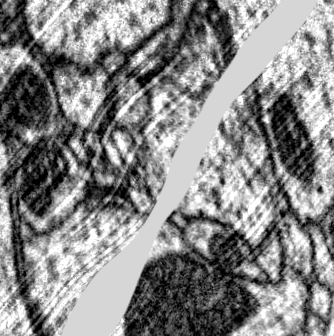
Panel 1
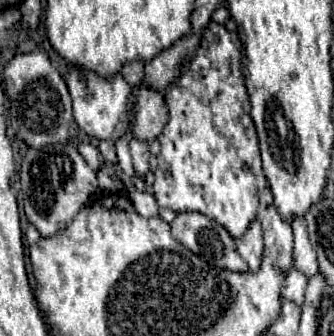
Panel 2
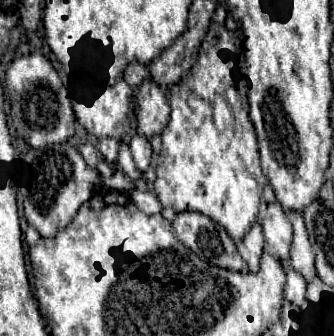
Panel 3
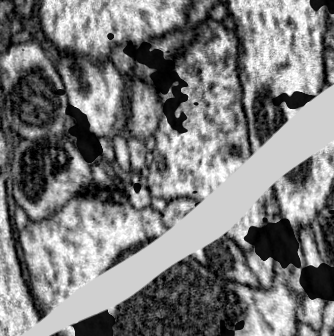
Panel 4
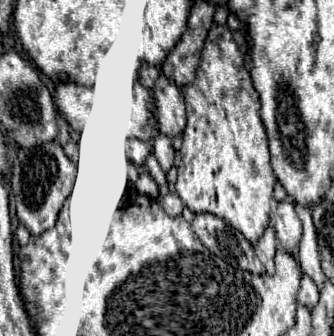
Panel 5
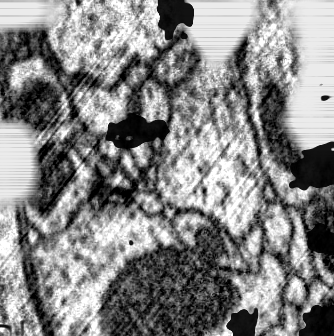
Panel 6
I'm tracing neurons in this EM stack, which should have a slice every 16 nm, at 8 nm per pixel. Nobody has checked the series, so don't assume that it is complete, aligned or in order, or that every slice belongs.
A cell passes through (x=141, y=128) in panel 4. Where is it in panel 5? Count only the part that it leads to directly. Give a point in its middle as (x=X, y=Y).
(x=168, y=97)

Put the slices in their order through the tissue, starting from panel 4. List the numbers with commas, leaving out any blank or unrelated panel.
4, 2, 1, 3, 6, 5

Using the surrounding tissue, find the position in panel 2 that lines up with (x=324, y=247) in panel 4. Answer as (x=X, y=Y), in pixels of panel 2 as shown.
(x=315, y=235)

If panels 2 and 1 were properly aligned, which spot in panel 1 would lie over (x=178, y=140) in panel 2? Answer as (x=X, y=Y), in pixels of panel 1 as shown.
(x=163, y=132)

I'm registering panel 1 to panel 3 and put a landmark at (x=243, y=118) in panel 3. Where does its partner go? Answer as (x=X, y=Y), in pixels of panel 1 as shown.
(x=252, y=123)

